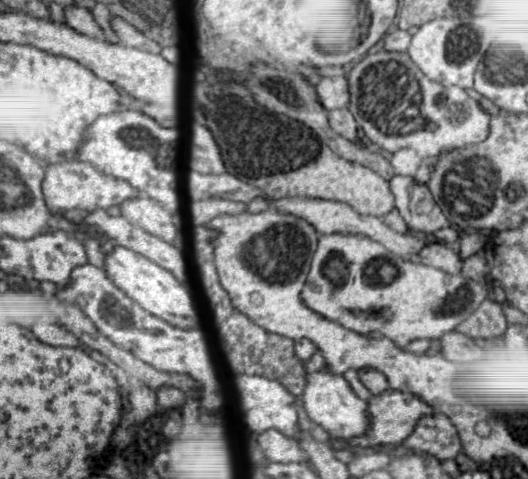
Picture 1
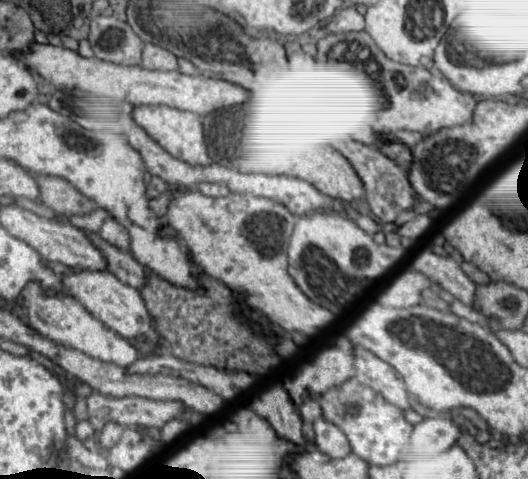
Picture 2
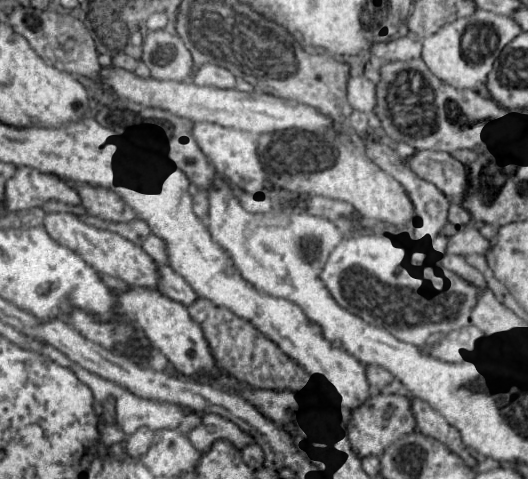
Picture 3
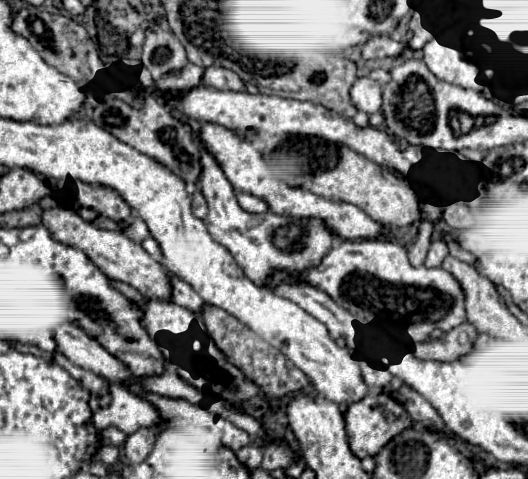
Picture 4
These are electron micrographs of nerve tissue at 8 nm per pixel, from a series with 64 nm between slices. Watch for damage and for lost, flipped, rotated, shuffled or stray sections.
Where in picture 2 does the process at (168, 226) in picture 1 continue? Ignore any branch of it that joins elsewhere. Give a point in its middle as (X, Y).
(57, 194)

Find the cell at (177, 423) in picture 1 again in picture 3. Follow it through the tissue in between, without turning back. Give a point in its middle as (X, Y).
(137, 446)

